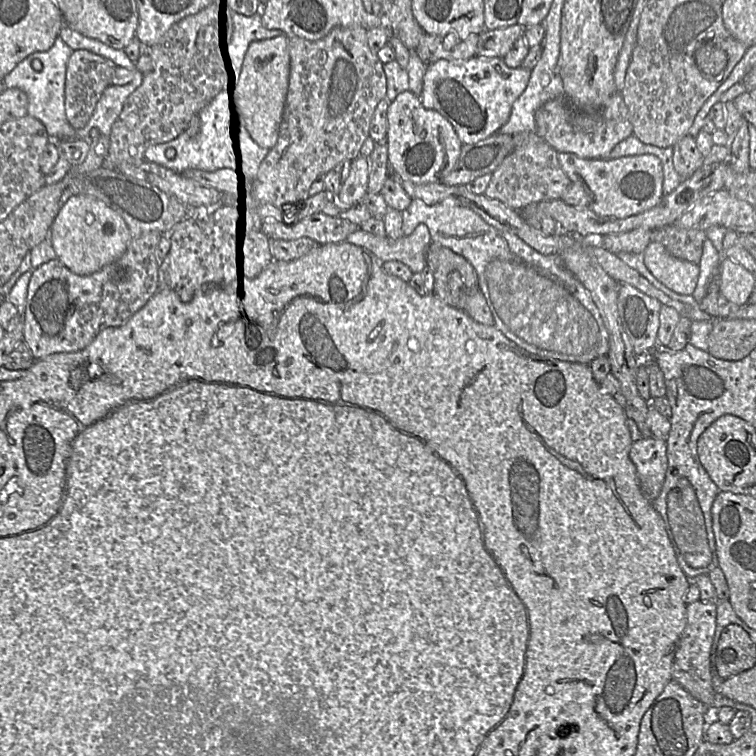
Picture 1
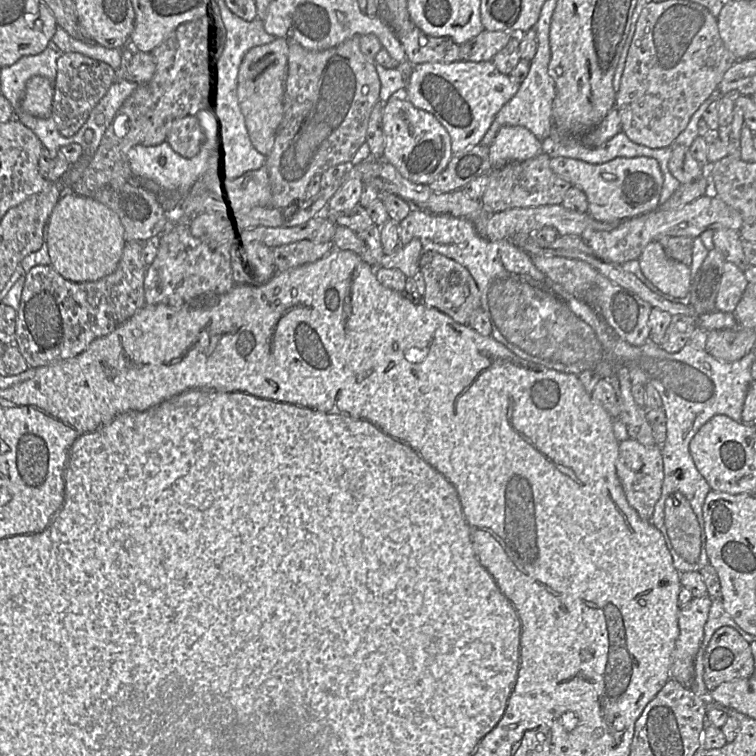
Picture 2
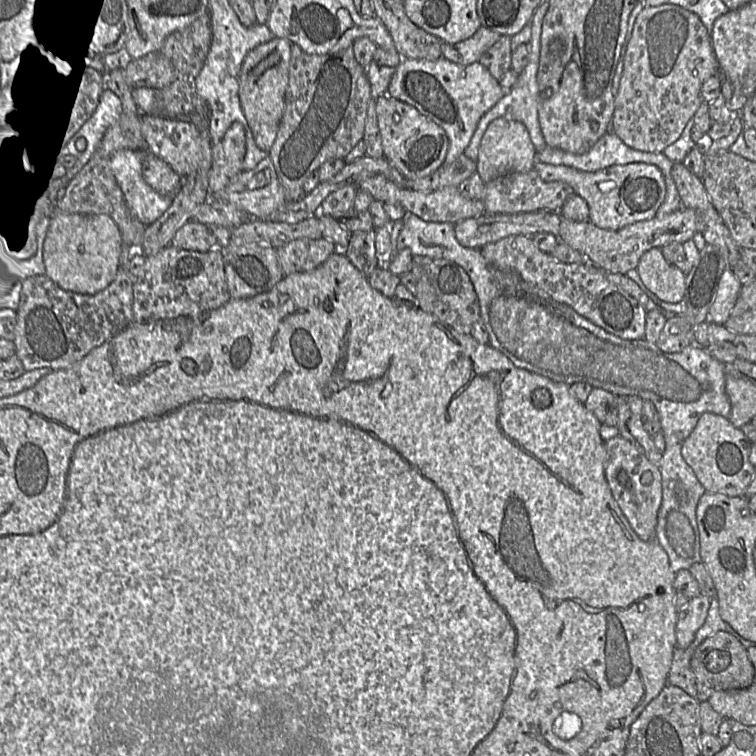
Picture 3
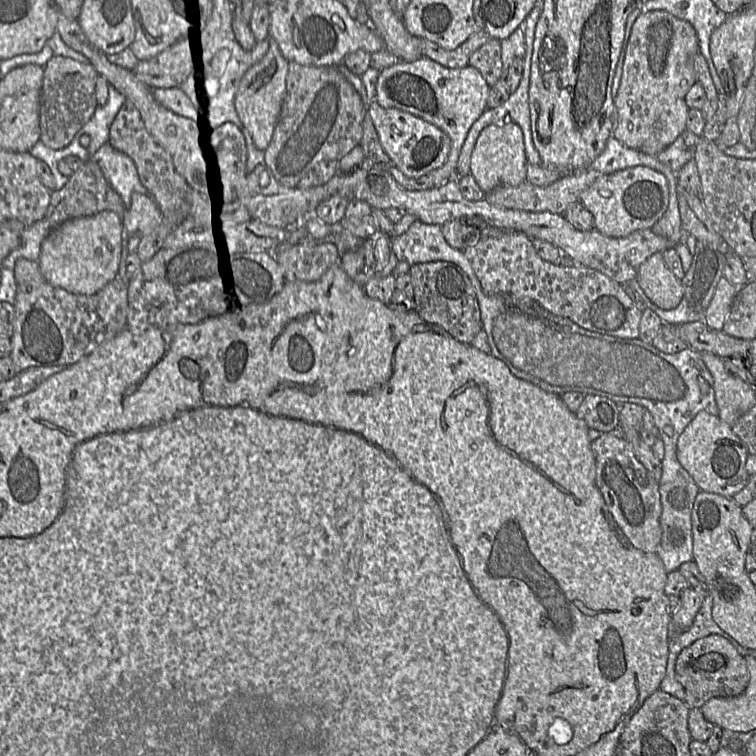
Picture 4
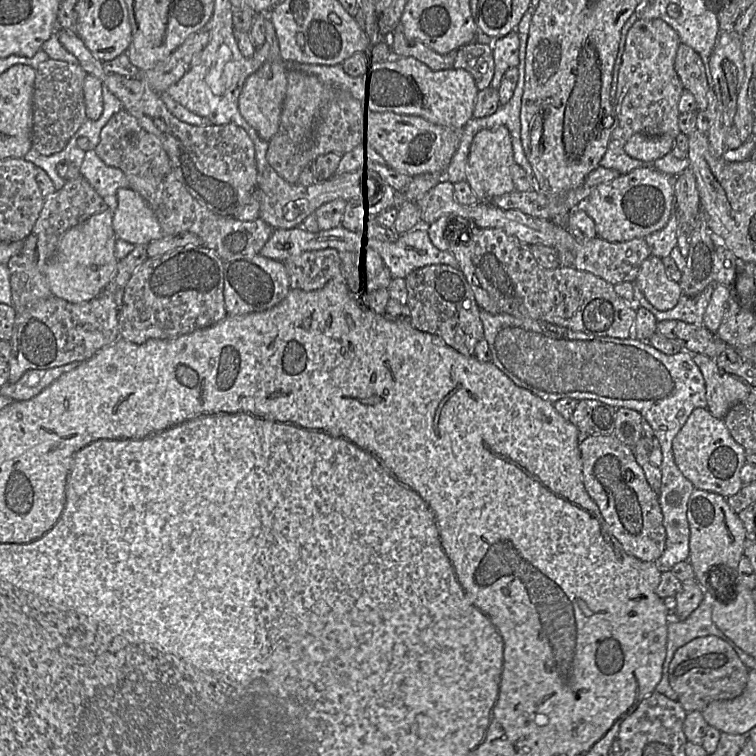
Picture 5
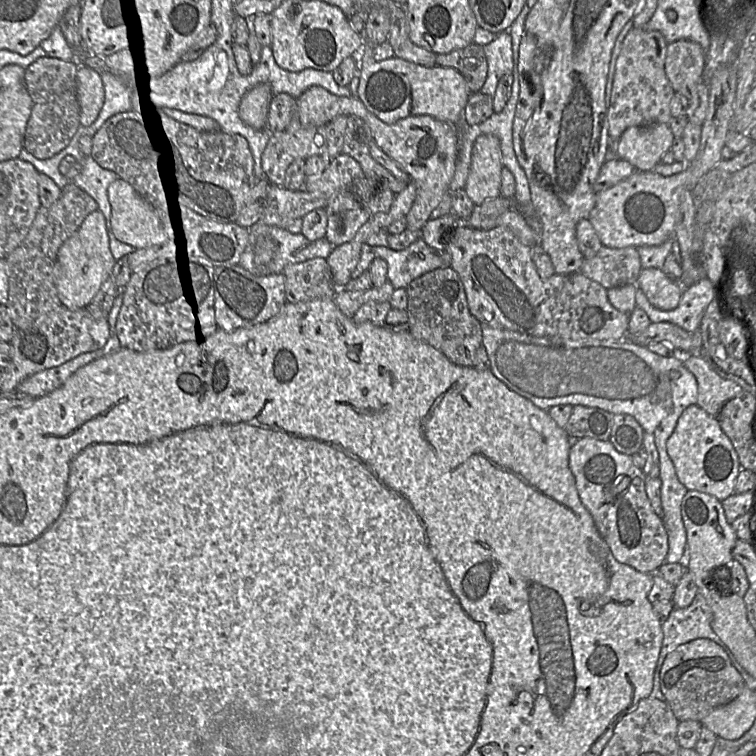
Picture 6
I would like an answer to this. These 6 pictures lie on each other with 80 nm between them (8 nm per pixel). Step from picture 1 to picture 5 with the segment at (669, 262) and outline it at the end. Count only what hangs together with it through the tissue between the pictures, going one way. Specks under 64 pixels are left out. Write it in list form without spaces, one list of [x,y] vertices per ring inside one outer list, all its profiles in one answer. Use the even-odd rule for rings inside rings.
[[[650,255],[642,263],[635,285],[657,310],[667,311],[676,306],[682,295],[679,282],[671,280],[661,258]]]

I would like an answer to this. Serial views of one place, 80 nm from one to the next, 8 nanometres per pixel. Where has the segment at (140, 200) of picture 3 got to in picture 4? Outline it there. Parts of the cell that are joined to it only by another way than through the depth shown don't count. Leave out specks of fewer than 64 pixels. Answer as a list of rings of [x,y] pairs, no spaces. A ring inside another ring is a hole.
[[[107,142],[90,160],[96,162],[111,187],[121,196],[125,207],[129,207],[133,193],[147,194],[142,185],[134,161],[116,150]]]

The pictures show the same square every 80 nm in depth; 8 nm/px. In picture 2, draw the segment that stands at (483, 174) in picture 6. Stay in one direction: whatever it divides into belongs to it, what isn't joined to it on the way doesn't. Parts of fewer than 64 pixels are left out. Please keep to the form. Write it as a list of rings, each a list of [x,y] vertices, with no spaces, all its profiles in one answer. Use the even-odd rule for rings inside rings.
[[[523,126],[501,127],[489,144],[489,161],[498,168],[512,161],[524,161],[541,152],[541,141]]]

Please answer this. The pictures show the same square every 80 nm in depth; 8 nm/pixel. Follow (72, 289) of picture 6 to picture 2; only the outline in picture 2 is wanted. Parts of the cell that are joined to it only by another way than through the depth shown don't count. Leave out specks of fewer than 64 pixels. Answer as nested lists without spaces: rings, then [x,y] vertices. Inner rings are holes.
[[[76,194],[61,197],[48,221],[46,244],[50,265],[65,279],[81,283],[97,281],[111,274],[126,245],[119,216],[93,198]]]

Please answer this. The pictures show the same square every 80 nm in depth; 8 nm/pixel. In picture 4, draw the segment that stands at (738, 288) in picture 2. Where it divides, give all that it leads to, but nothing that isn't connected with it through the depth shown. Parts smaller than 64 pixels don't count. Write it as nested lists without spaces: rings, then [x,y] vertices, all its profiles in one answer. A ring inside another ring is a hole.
[[[725,277],[720,278],[704,315],[704,322],[708,327],[715,330],[723,328],[737,291],[738,287],[732,285]]]

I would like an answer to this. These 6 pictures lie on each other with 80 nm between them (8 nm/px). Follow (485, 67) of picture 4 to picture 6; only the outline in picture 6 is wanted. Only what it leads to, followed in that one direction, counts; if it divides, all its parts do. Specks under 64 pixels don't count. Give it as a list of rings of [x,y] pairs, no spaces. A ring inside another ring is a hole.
[[[474,42],[451,53],[436,55],[436,65],[459,71],[471,94],[481,90],[487,77],[488,66],[484,48]]]

